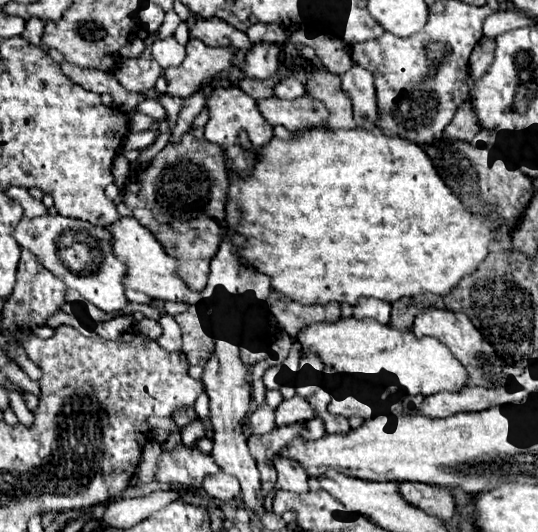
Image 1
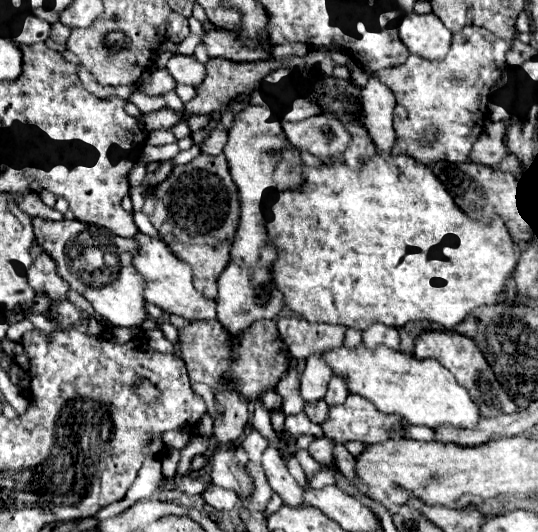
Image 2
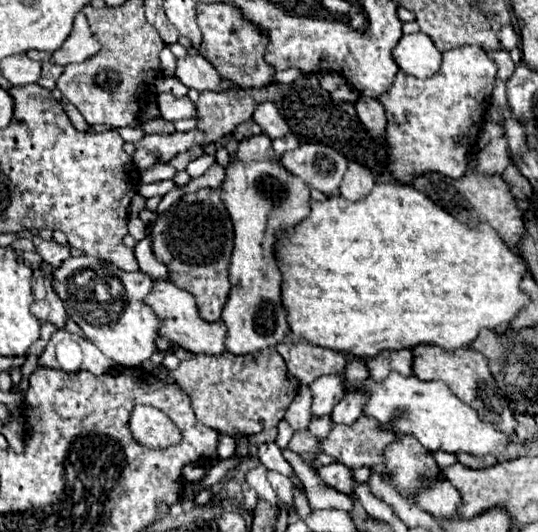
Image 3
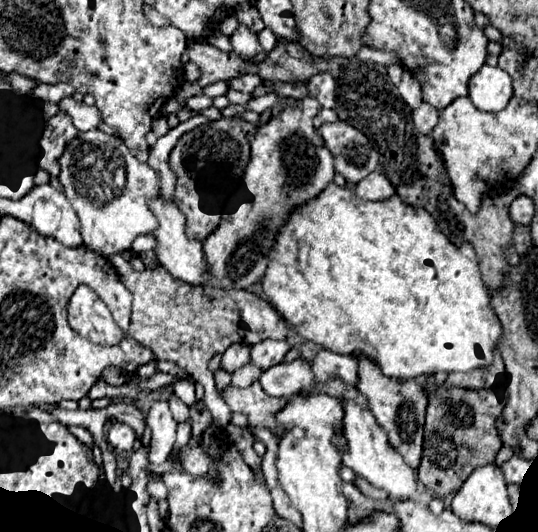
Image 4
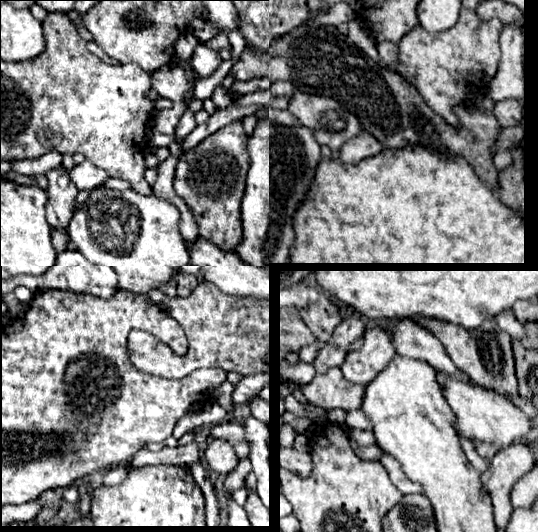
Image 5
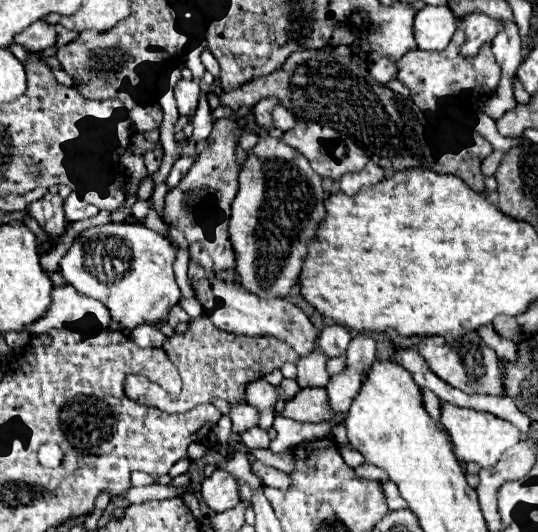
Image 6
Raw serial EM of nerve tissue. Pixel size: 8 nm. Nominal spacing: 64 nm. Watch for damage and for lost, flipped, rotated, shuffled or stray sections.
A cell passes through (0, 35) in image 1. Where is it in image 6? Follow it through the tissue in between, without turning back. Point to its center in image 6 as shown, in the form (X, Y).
(39, 36)

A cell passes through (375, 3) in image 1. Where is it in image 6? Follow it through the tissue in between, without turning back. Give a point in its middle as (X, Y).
(435, 26)

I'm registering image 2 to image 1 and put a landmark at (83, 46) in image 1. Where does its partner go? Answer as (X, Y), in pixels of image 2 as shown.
(106, 54)

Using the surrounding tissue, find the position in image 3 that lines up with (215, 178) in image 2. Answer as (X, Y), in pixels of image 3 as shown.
(212, 209)

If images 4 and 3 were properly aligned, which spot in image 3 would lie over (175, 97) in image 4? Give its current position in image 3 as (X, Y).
(137, 194)

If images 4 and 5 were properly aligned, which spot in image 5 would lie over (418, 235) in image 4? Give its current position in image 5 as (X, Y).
(417, 174)

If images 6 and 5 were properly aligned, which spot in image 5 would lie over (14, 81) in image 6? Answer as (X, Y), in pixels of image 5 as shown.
(34, 44)

